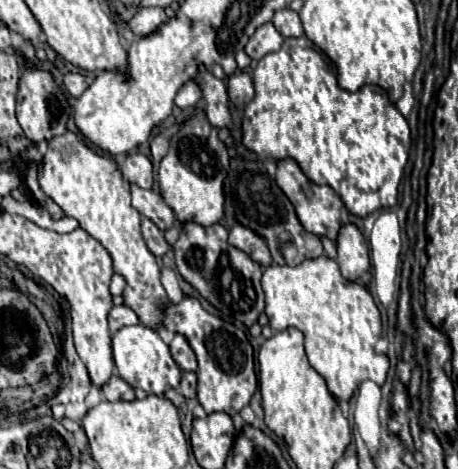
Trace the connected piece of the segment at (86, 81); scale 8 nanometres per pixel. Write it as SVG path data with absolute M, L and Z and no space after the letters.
M67 74L65 76L65 88L73 98L77 98L93 84L93 80L95 80L93 74Z

